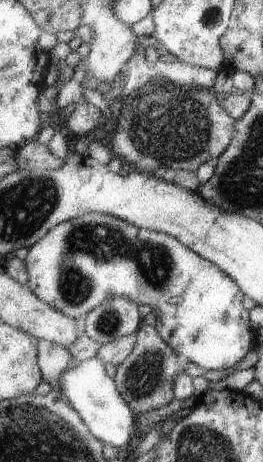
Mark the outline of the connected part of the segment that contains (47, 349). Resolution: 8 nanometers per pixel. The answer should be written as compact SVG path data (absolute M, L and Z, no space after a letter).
M44 339L39 340L38 362L45 381L58 392L61 392L61 375L66 374L66 371L81 363L67 347Z

